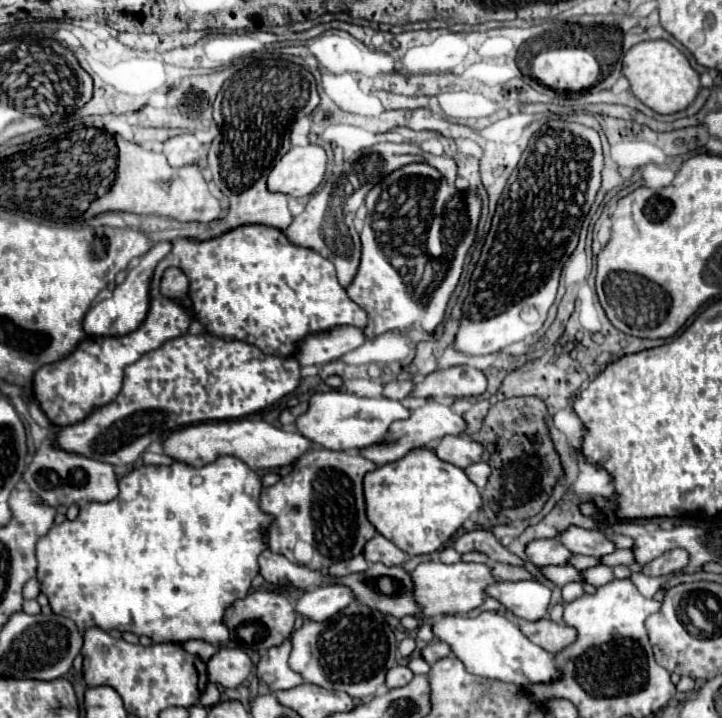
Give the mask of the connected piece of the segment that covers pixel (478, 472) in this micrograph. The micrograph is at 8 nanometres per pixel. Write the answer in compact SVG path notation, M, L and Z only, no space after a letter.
M475 462L475 464L471 464L469 468L465 468L465 474L469 476L469 480L473 480L473 484L479 488L479 490L483 490L483 486L485 486L485 482L487 482L487 478L489 478L489 466L485 464L485 462Z

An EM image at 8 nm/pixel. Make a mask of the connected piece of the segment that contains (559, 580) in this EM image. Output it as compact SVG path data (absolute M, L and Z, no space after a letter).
M547 566L547 568L543 568L543 574L549 580L553 580L557 586L565 586L567 582L581 580L579 570L575 566Z

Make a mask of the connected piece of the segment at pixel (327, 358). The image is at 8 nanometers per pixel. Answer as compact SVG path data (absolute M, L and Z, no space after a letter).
M341 326L333 328L329 332L319 332L313 336L307 336L297 352L295 358L301 366L313 366L313 364L327 364L333 360L339 360L343 354L359 348L365 342L363 330L353 326Z

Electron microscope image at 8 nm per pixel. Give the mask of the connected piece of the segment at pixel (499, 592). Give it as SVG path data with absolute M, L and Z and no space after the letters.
M539 580L497 582L487 588L487 594L523 620L545 618L551 604L551 590Z

